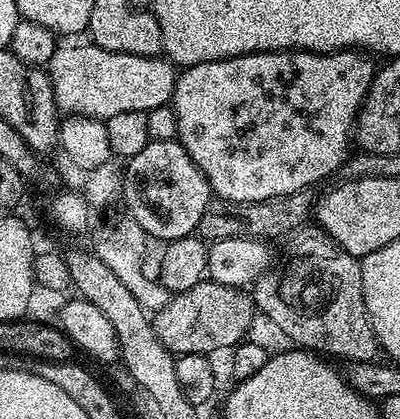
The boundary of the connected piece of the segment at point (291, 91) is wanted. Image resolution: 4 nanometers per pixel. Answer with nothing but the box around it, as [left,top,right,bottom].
[169,49,377,203]

